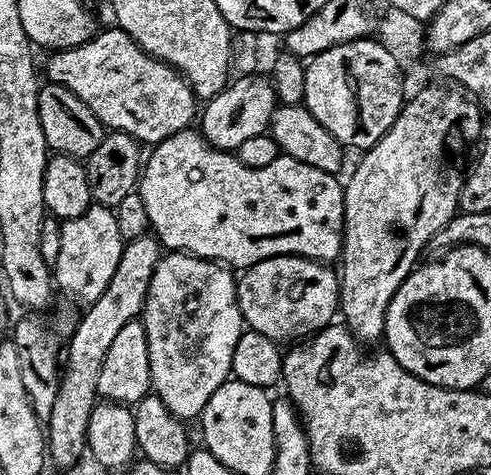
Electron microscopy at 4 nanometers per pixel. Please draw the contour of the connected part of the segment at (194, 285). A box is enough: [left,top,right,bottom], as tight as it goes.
[142,252,246,420]

